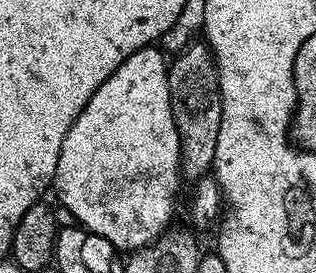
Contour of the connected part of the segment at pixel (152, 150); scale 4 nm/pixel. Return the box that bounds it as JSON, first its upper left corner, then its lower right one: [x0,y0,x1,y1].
[52,46,182,252]

